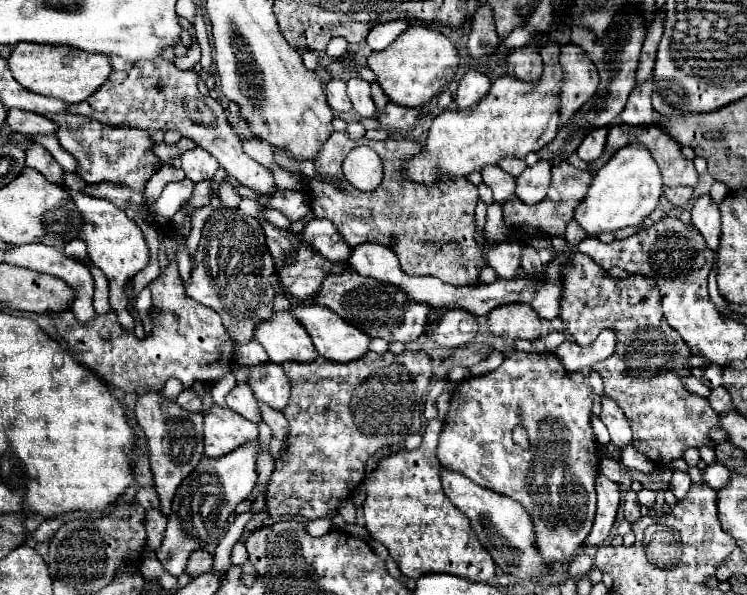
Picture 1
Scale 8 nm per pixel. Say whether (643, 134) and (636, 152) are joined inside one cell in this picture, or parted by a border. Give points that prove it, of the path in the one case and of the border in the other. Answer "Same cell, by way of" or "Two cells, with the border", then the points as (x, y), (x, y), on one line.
Two cells, with the border (594, 172), (598, 172), (604, 167), (615, 155), (615, 152), (624, 150), (627, 144), (643, 143), (650, 150), (656, 163), (659, 165), (665, 187)

